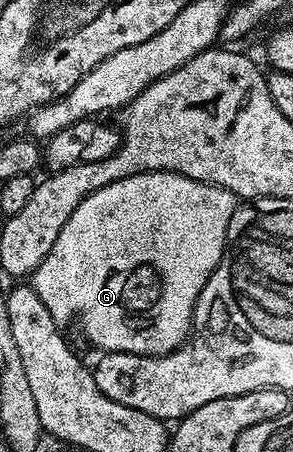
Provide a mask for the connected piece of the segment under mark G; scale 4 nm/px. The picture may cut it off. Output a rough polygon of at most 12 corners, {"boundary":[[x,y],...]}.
{"boundary":[[143,172],[70,214],[30,285],[105,352],[165,356],[238,198]]}

